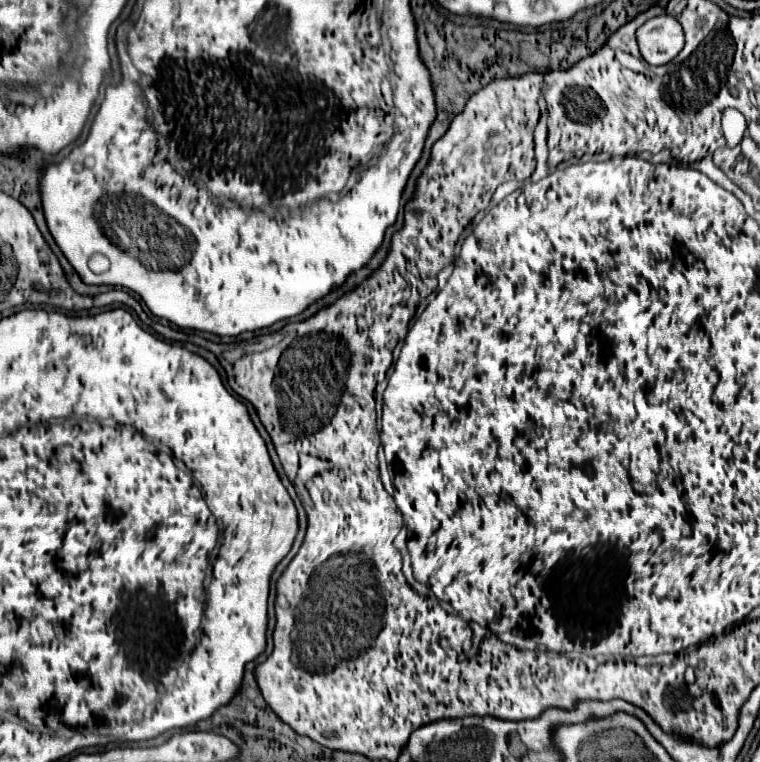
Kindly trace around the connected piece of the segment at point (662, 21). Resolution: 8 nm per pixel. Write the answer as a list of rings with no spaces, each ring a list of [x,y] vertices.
[[[655,16],[637,30],[637,42],[643,58],[651,66],[671,62],[685,46],[681,24],[673,16]]]

